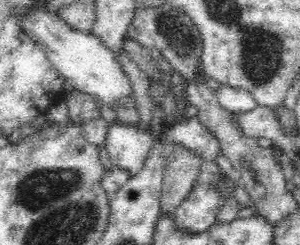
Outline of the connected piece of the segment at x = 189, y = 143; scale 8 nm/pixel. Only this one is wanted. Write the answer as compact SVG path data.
M196 115L176 120L172 128L166 127L163 130L163 134L168 142L180 143L200 155L204 161L212 161L221 153L218 141L202 126Z

